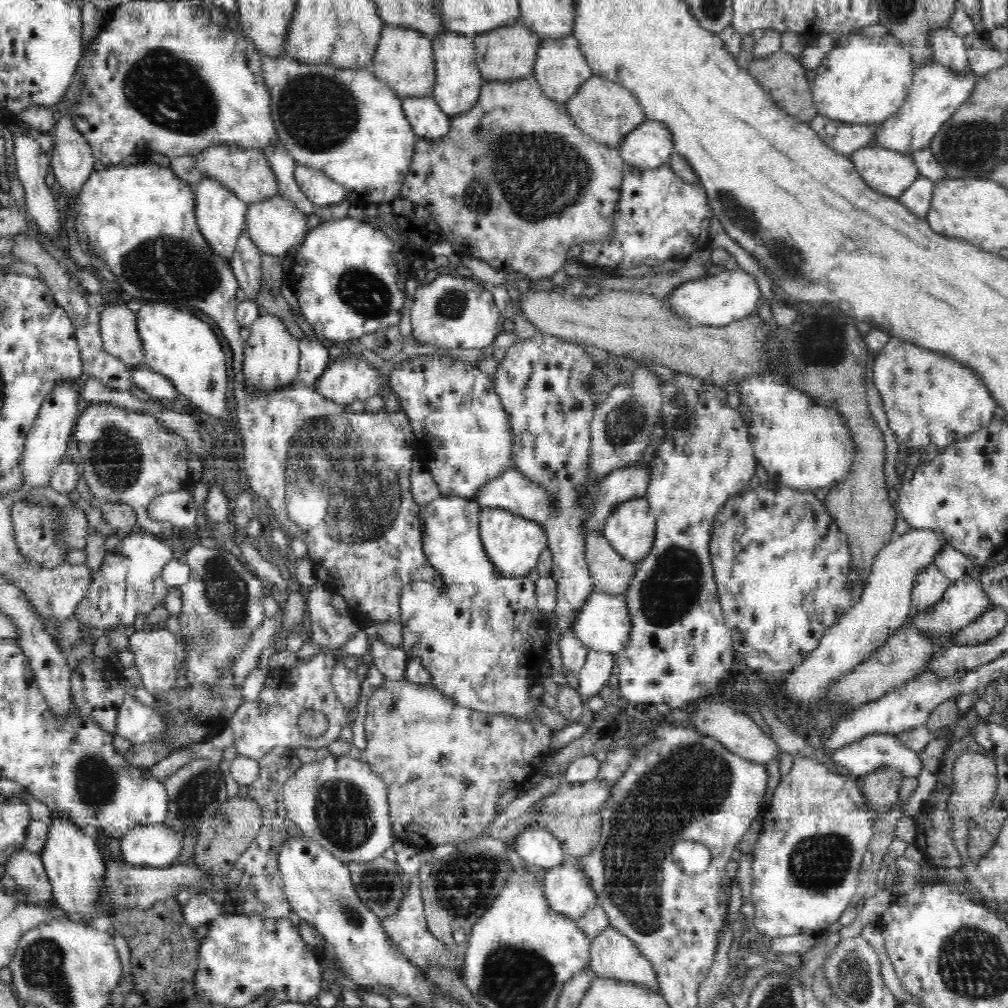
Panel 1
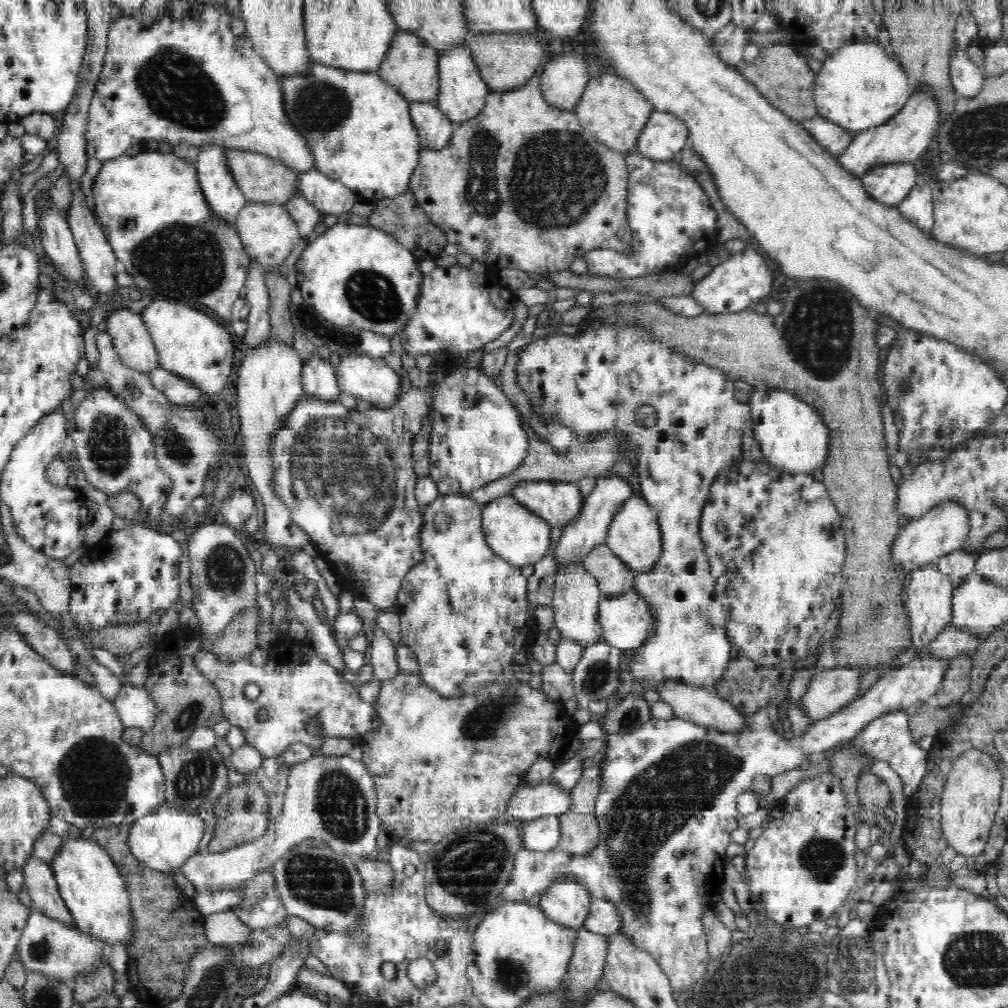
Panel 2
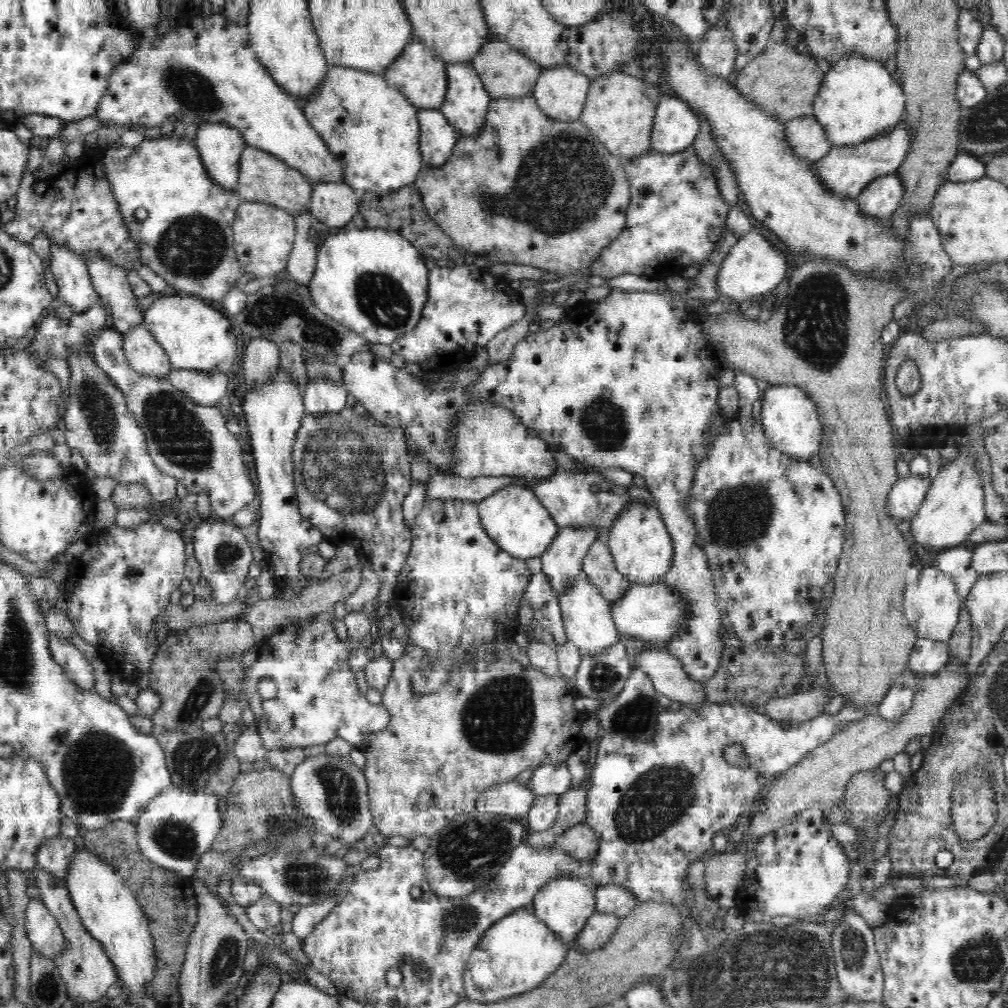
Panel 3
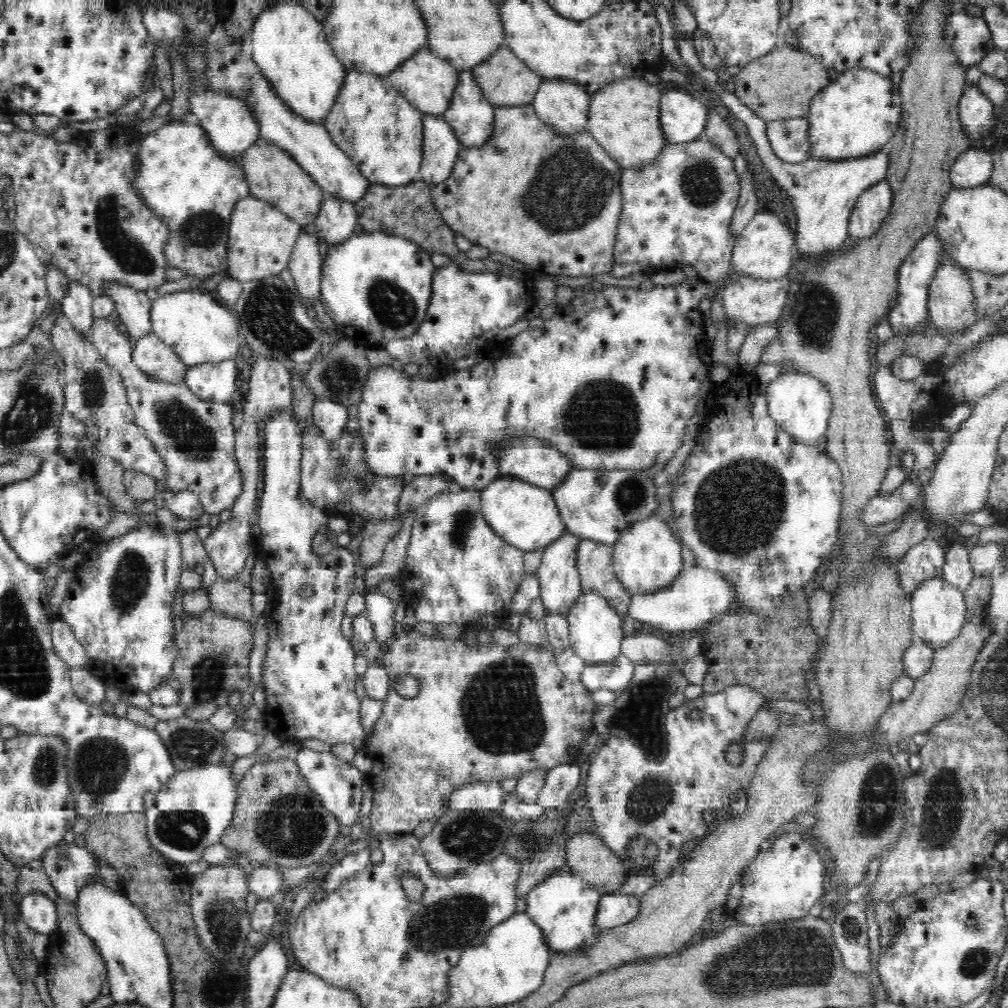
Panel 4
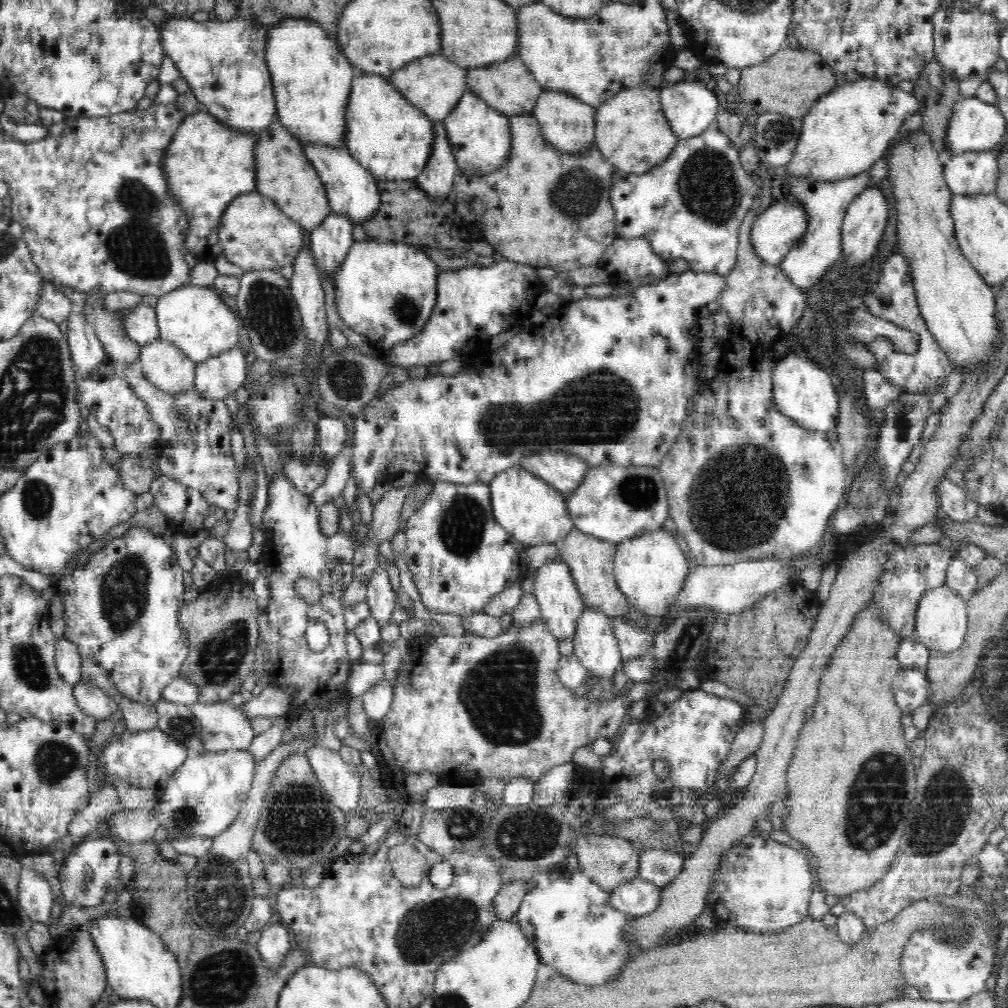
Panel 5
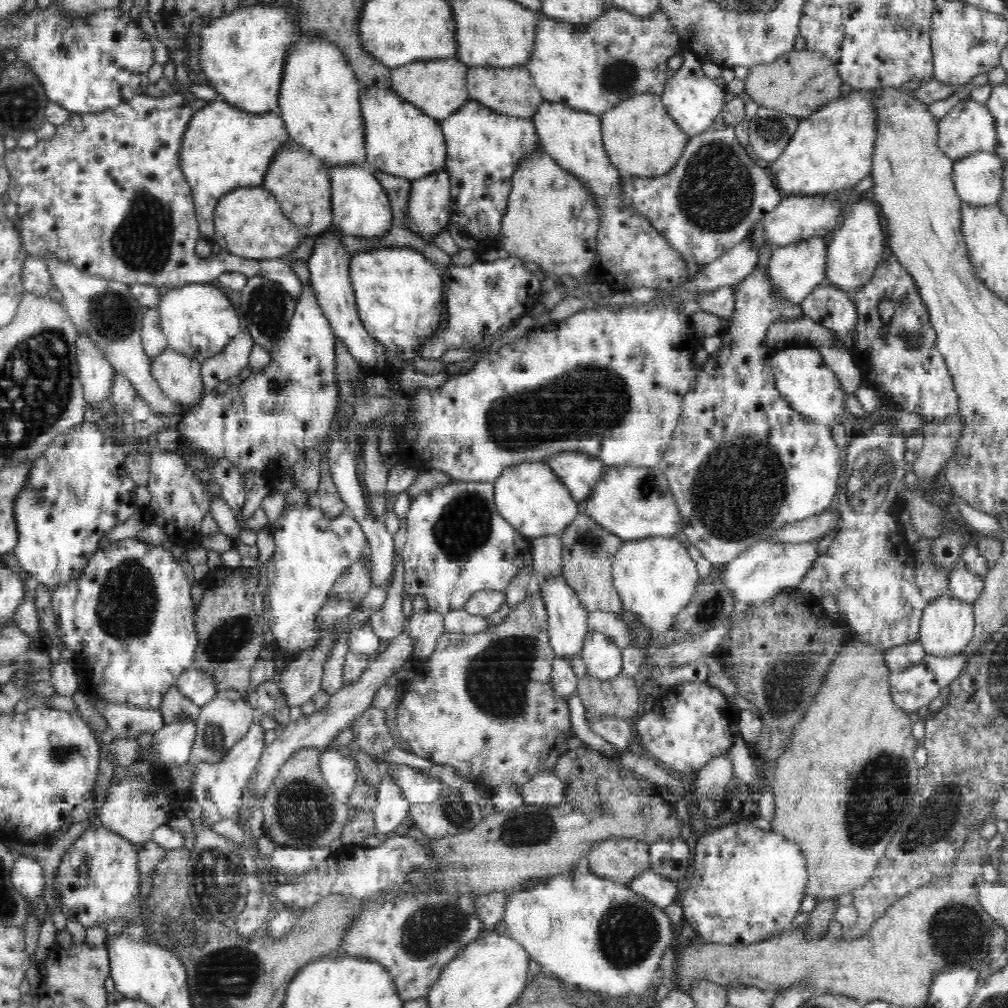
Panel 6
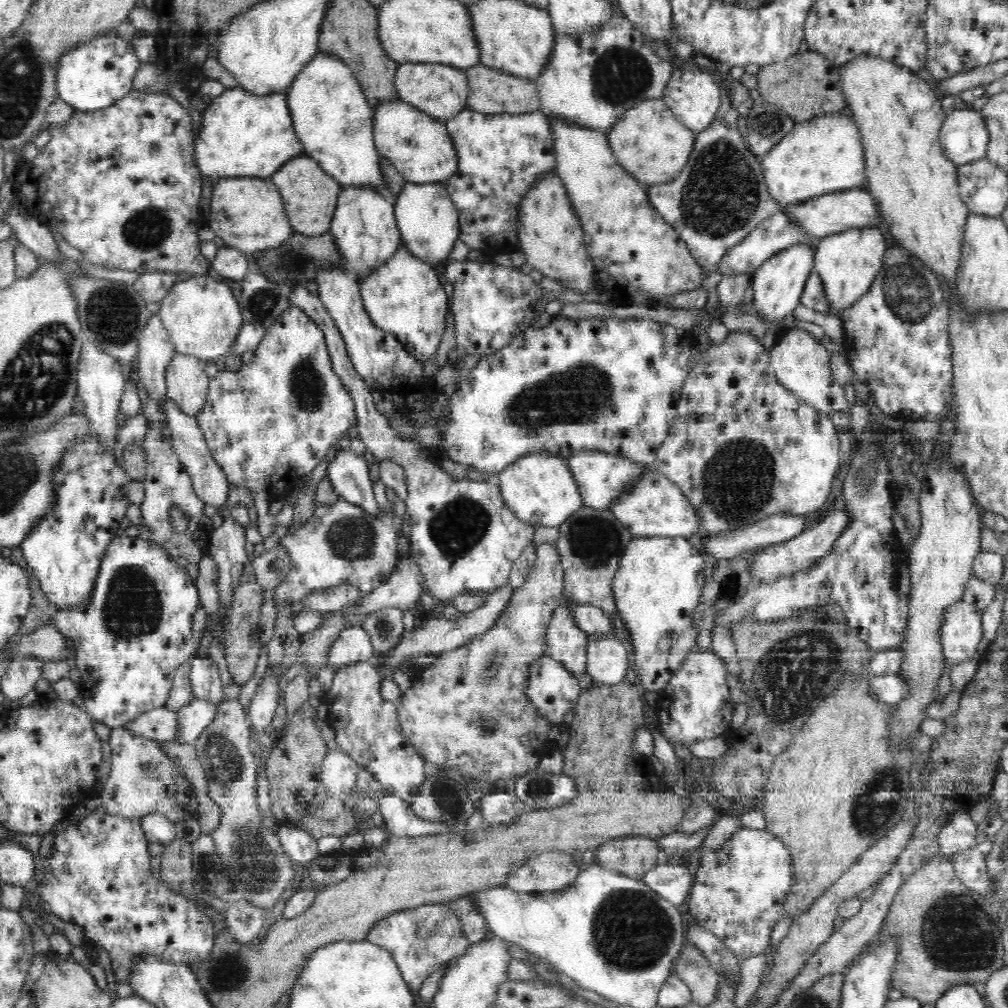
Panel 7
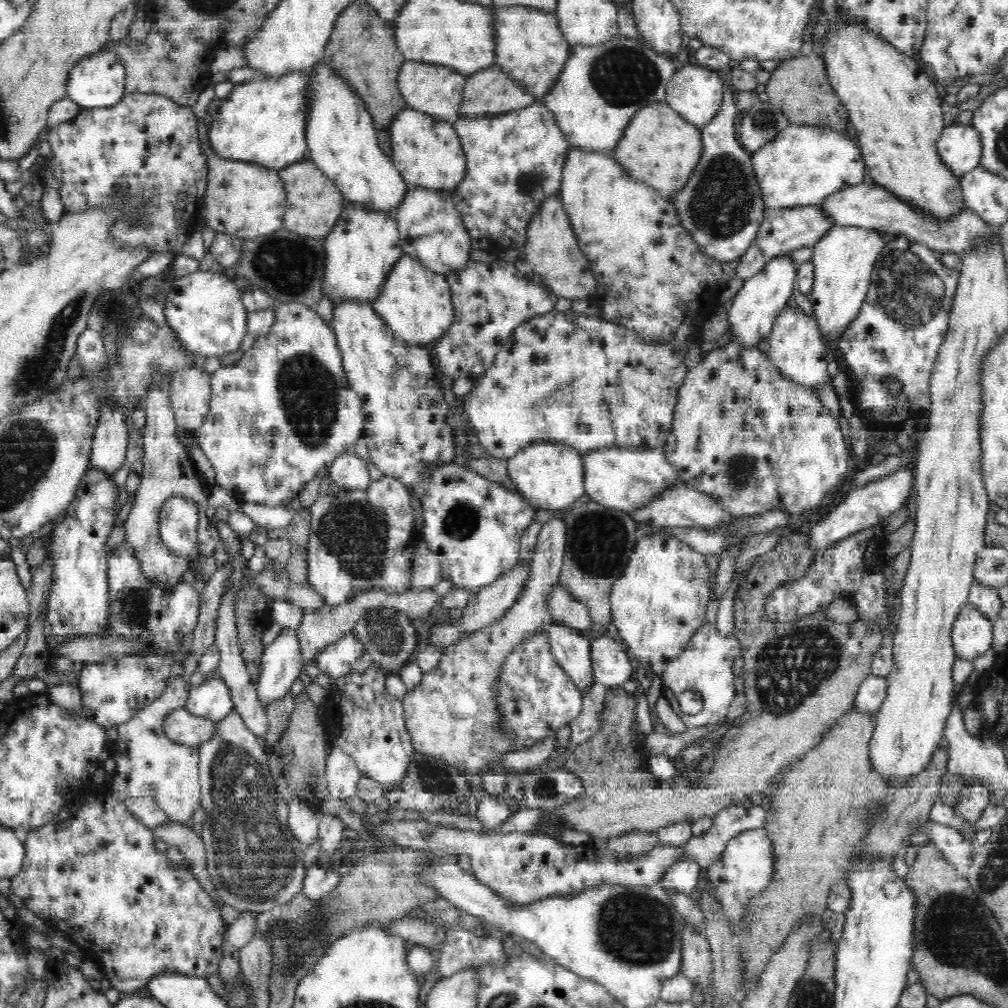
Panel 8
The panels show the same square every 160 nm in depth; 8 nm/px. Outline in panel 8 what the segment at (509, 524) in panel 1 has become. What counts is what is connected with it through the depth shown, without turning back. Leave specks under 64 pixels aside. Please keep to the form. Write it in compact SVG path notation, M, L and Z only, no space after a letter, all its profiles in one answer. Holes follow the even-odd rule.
M538 442L507 460L507 473L515 490L535 512L566 510L585 493L583 454L561 442Z

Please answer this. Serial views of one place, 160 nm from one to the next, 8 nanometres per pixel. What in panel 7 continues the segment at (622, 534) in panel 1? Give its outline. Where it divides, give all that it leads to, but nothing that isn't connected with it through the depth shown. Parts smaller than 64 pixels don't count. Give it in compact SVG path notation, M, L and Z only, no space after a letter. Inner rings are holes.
M652 536L652 538L634 538L628 544L623 558L615 572L613 595L616 610L624 620L626 628L632 634L634 644L635 672L643 690L662 693L670 678L688 658L696 643L698 627L694 624L694 610L701 604L705 584L704 565L707 559L702 557L686 537Z

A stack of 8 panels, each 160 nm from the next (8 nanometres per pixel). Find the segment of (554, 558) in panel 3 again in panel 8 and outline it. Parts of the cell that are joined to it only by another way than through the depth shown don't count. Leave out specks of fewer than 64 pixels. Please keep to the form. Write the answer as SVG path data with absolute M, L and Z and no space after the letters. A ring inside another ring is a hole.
M554 622L546 629L552 654L564 672L584 693L595 684L591 659L591 638L564 624Z

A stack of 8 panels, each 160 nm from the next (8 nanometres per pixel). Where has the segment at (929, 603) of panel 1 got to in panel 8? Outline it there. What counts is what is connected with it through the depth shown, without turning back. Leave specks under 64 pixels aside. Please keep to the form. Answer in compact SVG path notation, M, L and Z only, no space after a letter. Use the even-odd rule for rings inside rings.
M965 603L952 629L952 644L957 658L974 661L990 650L994 640L994 624L986 614Z

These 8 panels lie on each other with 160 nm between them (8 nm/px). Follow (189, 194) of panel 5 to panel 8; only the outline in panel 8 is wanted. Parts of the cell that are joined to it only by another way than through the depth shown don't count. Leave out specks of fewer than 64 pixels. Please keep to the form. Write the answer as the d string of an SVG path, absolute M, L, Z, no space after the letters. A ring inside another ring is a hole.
M288 72L278 77L264 77L249 80L244 83L238 83L233 86L232 91L229 95L222 99L222 104L218 108L217 113L213 117L212 125L208 131L208 140L210 141L211 147L215 149L215 152L222 157L231 157L232 160L246 160L254 161L256 164L271 167L272 169L283 169L288 165L299 163L300 161L310 160L309 150L307 147L307 124L308 124L308 112L311 111L311 99L310 92L314 90L308 90L309 106L306 106L306 86L308 86L308 72Z

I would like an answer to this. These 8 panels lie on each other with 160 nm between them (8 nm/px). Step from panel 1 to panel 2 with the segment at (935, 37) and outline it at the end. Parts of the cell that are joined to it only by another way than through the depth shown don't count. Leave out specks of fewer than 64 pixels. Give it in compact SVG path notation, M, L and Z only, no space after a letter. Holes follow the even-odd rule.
M956 48L950 60L951 83L958 96L976 96L981 91L985 76L983 67L970 60L967 53Z

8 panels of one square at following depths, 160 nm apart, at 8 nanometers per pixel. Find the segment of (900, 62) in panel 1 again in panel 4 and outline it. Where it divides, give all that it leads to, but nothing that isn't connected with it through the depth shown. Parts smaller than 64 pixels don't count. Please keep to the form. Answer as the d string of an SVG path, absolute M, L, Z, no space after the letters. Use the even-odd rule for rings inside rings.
M856 67L839 74L833 74L832 81L823 90L824 92L820 92L814 100L811 100L812 106L810 106L810 114L807 116L810 142L809 158L840 162L864 158L886 149L887 142L894 136L899 127L903 110L899 87L890 83L890 77Z

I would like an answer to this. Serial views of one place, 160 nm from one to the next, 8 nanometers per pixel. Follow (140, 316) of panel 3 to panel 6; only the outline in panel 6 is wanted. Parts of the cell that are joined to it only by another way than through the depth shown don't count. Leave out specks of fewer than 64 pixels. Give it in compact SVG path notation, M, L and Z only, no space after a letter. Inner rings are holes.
M147 308L144 311L142 318L141 340L145 355L154 360L156 356L160 356L167 350L168 340L164 335L161 327L161 319L159 310Z

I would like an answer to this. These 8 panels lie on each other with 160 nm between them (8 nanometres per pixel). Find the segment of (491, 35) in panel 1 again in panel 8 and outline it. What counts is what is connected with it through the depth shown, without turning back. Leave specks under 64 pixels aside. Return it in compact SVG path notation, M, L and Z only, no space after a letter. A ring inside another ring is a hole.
M498 66L475 72L465 80L464 100L458 115L480 118L522 109L538 100Z

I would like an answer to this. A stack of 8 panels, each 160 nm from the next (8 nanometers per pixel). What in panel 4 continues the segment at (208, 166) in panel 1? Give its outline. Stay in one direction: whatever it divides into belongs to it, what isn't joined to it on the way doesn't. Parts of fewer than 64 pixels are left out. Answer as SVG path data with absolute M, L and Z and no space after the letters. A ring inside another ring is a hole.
M258 138L243 152L241 164L249 186L249 192L260 200L269 202L292 220L304 226L314 222L326 197L315 180L279 145Z

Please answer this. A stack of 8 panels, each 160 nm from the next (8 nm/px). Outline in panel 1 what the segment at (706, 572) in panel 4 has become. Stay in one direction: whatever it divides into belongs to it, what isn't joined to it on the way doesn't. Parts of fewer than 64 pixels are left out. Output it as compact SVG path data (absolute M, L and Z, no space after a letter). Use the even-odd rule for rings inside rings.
M594 592L584 604L582 612L576 616L574 626L570 628L576 638L590 650L617 653L622 651L630 634L631 620L626 597Z

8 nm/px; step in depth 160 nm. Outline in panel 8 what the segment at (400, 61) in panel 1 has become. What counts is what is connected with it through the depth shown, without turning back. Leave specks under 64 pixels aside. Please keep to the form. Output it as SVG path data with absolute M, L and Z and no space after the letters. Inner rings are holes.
M405 61L397 76L397 85L409 109L422 111L438 119L455 118L461 108L465 80L462 74L450 67Z

